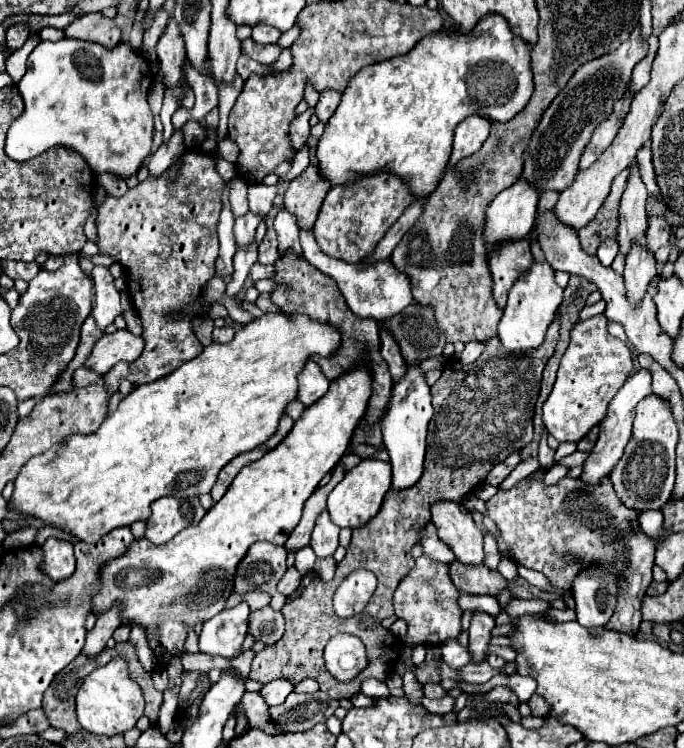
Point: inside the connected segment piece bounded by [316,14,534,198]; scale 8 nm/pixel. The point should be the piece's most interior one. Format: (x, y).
(402, 118)

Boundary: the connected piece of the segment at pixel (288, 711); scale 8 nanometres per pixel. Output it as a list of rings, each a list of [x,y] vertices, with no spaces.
[[[320,690],[308,694],[292,692],[284,704],[270,706],[268,716],[280,732],[302,732],[318,722],[326,722],[336,708],[338,702]]]

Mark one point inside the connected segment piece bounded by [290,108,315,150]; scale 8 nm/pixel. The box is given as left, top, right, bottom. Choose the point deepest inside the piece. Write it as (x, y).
(300, 128)

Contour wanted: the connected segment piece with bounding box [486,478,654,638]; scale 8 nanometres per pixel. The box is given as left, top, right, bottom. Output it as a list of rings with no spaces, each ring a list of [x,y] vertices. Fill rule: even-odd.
[[[562,478],[548,488],[544,488],[542,482],[530,484],[522,480],[508,492],[498,490],[498,494],[486,502],[486,508],[516,560],[526,568],[544,572],[552,586],[570,586],[574,576],[586,570],[592,560],[622,574],[618,606],[608,622],[608,630],[624,632],[634,638],[642,620],[638,608],[652,582],[654,542],[648,540],[638,526],[637,512],[619,500],[608,480],[602,480],[600,486],[588,486],[578,478]],[[630,522],[636,522],[636,530]]]

